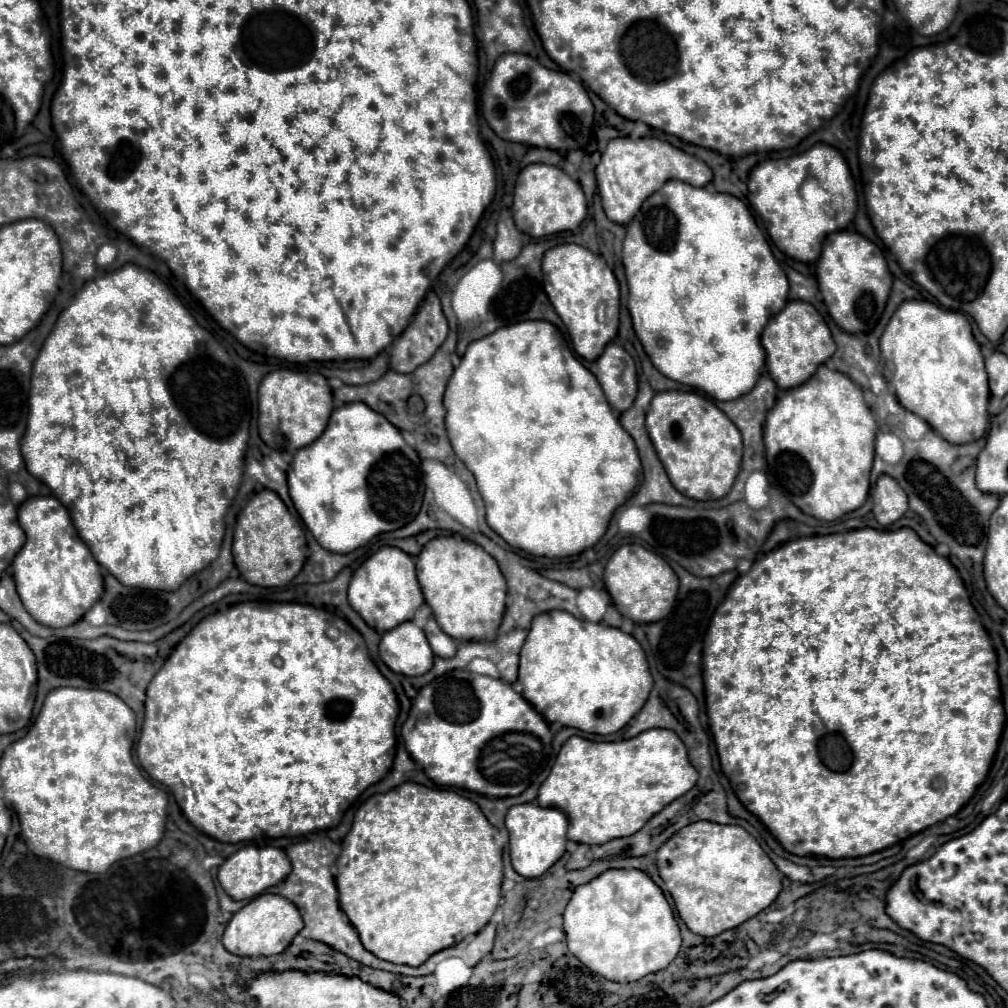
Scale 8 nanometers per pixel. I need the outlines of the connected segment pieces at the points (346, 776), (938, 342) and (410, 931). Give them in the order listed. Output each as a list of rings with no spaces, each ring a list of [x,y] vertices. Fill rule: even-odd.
[[[252,601],[233,605],[223,613],[209,615],[175,647],[165,665],[151,679],[145,699],[145,721],[141,727],[141,739],[137,743],[137,759],[151,779],[171,789],[191,825],[217,841],[241,843],[261,837],[303,837],[313,831],[333,829],[339,825],[349,805],[369,785],[385,777],[395,759],[395,725],[399,717],[399,703],[391,683],[381,675],[365,651],[367,645],[361,633],[353,629],[347,619],[313,605],[263,605],[262,602]]]
[[[903,301],[881,335],[881,363],[883,377],[895,387],[899,403],[911,413],[925,419],[945,441],[953,445],[965,445],[985,435],[989,425],[987,371],[979,343],[975,341],[971,325],[963,313],[943,309],[941,305],[931,301]]]
[[[403,783],[395,789],[391,789],[389,793],[379,793],[377,797],[373,795],[357,809],[353,827],[347,833],[343,843],[347,843],[347,845],[343,847],[341,857],[337,859],[339,903],[341,903],[341,909],[345,911],[345,915],[349,917],[349,921],[353,923],[353,927],[357,929],[363,947],[367,951],[371,951],[373,955],[377,955],[379,959],[399,963],[399,965],[415,965],[417,967],[417,965],[425,963],[425,959],[429,959],[433,953],[447,949],[447,947],[459,943],[461,939],[465,939],[467,935],[475,935],[479,929],[483,929],[499,905],[501,881],[503,881],[503,861],[501,861],[503,845],[499,841],[499,831],[485,819],[485,815],[481,813],[477,803],[457,795],[455,791],[429,789],[419,783]]]

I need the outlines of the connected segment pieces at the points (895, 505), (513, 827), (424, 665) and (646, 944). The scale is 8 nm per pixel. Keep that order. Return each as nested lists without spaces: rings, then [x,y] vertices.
[[[881,475],[875,483],[875,491],[873,491],[873,515],[875,519],[887,527],[891,523],[895,523],[897,519],[901,519],[907,511],[907,495],[905,491],[899,487],[899,483],[889,477],[889,475]]]
[[[537,803],[513,805],[507,811],[505,827],[509,829],[509,849],[511,849],[513,869],[523,877],[529,879],[541,877],[565,853],[567,817],[557,809],[543,809]]]
[[[413,621],[401,623],[399,627],[387,631],[381,637],[379,653],[391,671],[409,677],[427,673],[433,667],[435,657],[425,639],[425,633]]]
[[[609,869],[593,881],[577,887],[563,919],[569,951],[593,973],[615,983],[631,983],[649,973],[665,969],[677,957],[681,947],[681,933],[671,905],[667,903],[663,891],[649,879],[649,875],[639,869]]]

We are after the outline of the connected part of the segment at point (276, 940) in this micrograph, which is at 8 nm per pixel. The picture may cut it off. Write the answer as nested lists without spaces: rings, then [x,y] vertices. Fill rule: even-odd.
[[[263,893],[255,899],[251,899],[243,909],[239,909],[233,919],[229,921],[225,933],[223,933],[223,945],[229,953],[241,955],[241,957],[259,957],[259,955],[277,955],[283,953],[293,937],[301,931],[303,919],[289,903],[289,899],[273,893]]]

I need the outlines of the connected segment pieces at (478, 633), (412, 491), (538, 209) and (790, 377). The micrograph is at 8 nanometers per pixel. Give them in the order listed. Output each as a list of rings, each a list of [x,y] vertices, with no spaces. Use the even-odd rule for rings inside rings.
[[[457,537],[431,539],[417,557],[417,579],[439,627],[461,641],[493,641],[505,611],[505,577],[497,561],[473,541]]]
[[[355,401],[333,409],[323,435],[295,453],[287,481],[295,509],[317,543],[331,553],[351,553],[367,545],[375,535],[401,529],[415,519],[425,493],[425,485],[419,483],[419,477],[423,477],[421,459],[417,451],[405,443],[401,431],[367,403]]]
[[[531,163],[521,169],[515,183],[513,219],[519,231],[531,237],[545,237],[559,231],[577,229],[587,215],[587,201],[579,181],[571,179],[563,169],[545,163]]]
[[[789,301],[783,311],[773,315],[761,335],[767,351],[767,371],[781,389],[791,389],[809,379],[815,369],[835,353],[835,341],[819,311],[805,301]]]

